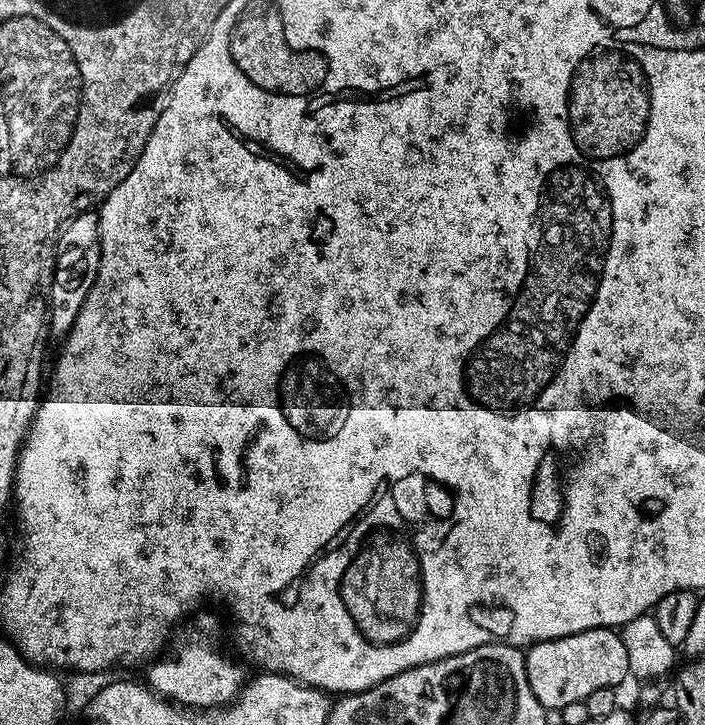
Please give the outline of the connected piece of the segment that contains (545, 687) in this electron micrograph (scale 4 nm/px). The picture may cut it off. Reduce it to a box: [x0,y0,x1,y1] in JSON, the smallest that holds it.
[524,628,630,709]

